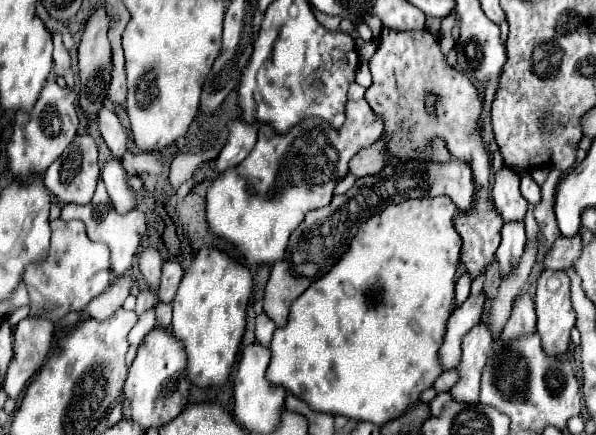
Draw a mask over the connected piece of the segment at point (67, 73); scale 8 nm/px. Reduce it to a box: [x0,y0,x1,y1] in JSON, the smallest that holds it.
[53,32,76,91]

